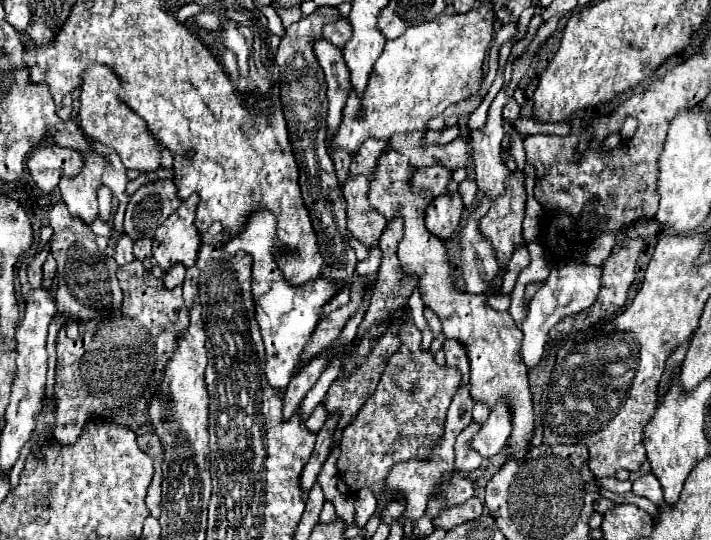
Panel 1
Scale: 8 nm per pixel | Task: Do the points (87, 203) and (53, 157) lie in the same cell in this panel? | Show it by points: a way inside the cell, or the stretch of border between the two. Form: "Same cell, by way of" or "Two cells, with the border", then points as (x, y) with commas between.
Two cells, with the border (58, 187), (58, 184), (60, 183), (60, 180), (62, 178), (74, 177), (80, 174), (83, 168), (82, 154)

